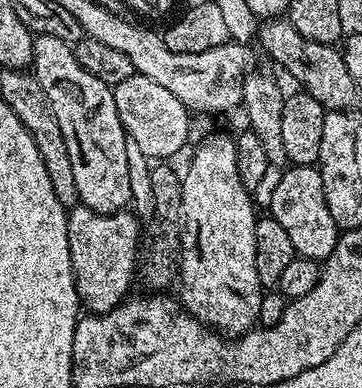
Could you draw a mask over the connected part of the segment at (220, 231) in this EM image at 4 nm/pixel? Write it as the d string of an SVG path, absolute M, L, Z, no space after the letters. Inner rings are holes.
M229 135L211 136L204 144L195 148L191 161L187 164L187 173L181 176L183 182L182 223L187 223L187 232L195 236L187 248L187 257L181 260L181 284L183 289L177 292L178 299L190 316L197 317L207 327L228 337L238 338L259 324L261 298L265 285L257 278L257 238L255 222L257 205L252 193L241 182L237 174L237 150L235 141Z

